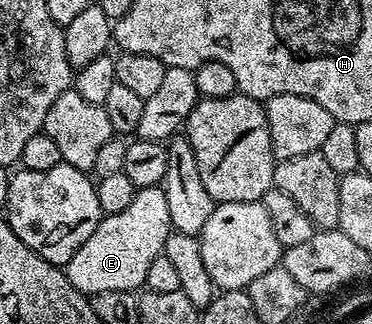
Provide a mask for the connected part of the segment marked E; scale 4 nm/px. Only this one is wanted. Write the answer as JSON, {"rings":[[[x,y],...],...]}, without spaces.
{"rings":[[[159,185],[135,190],[135,198],[123,211],[109,214],[65,264],[69,283],[77,291],[94,295],[103,291],[139,291],[147,284],[153,259],[164,256],[166,241],[173,233],[169,199]]]}

